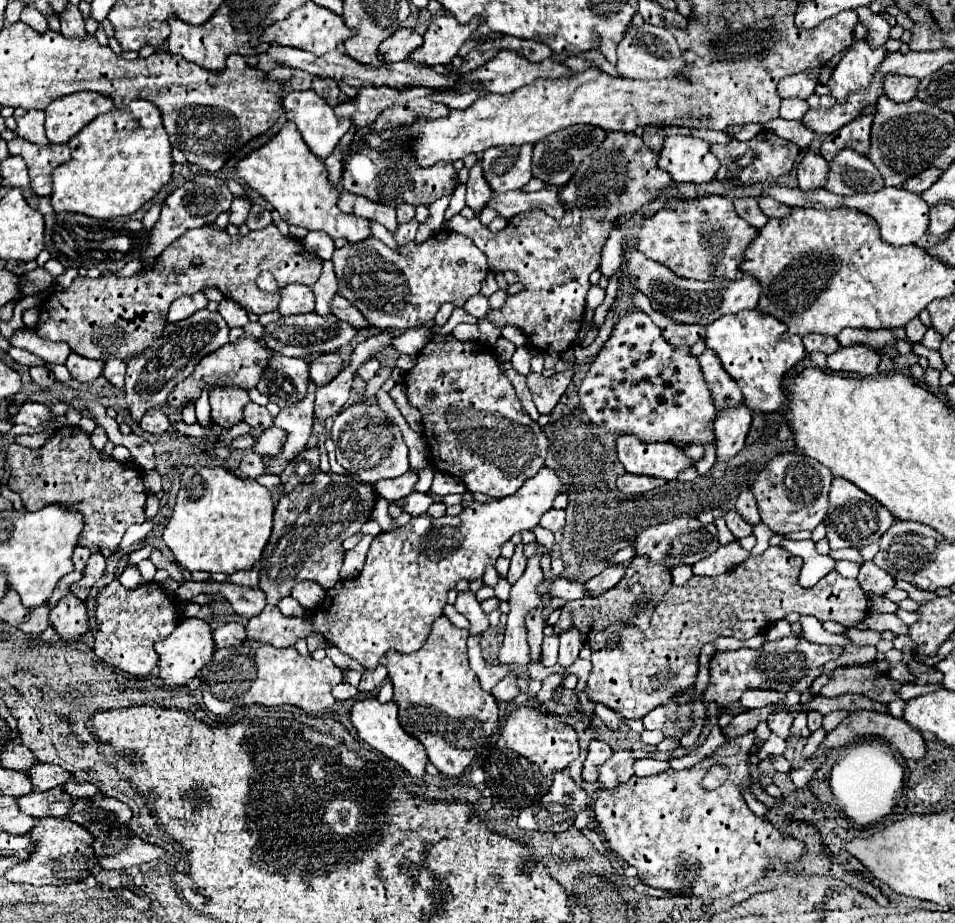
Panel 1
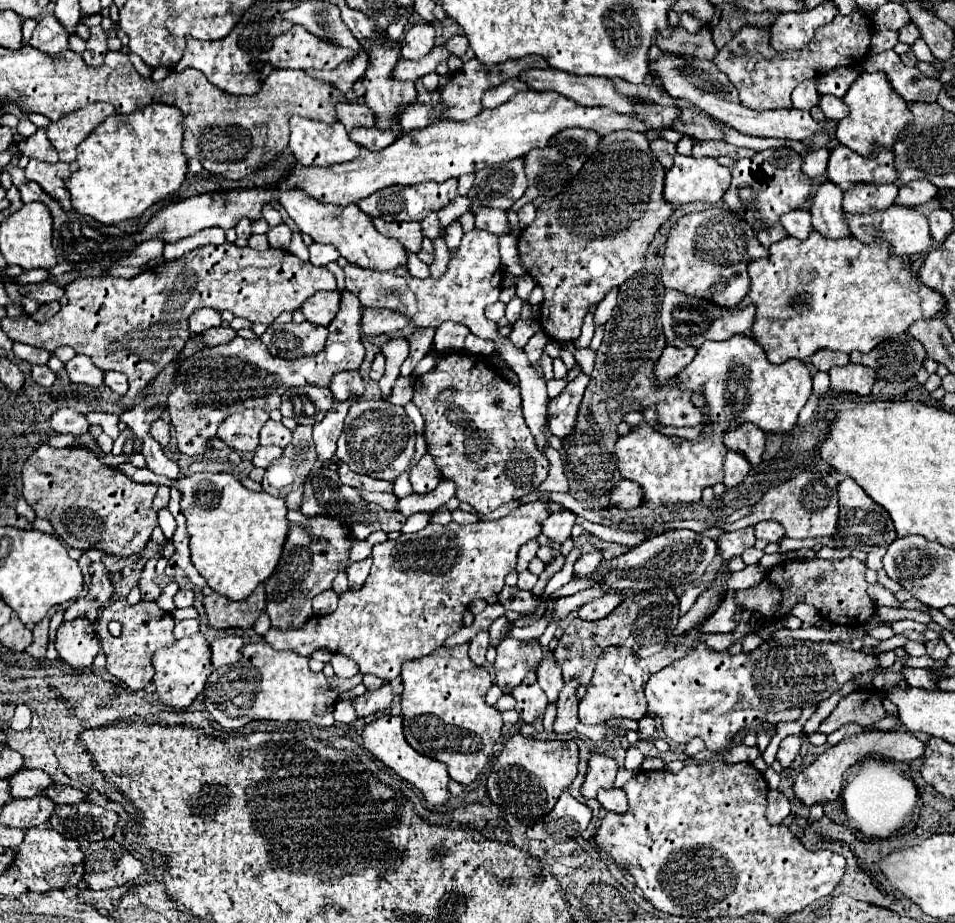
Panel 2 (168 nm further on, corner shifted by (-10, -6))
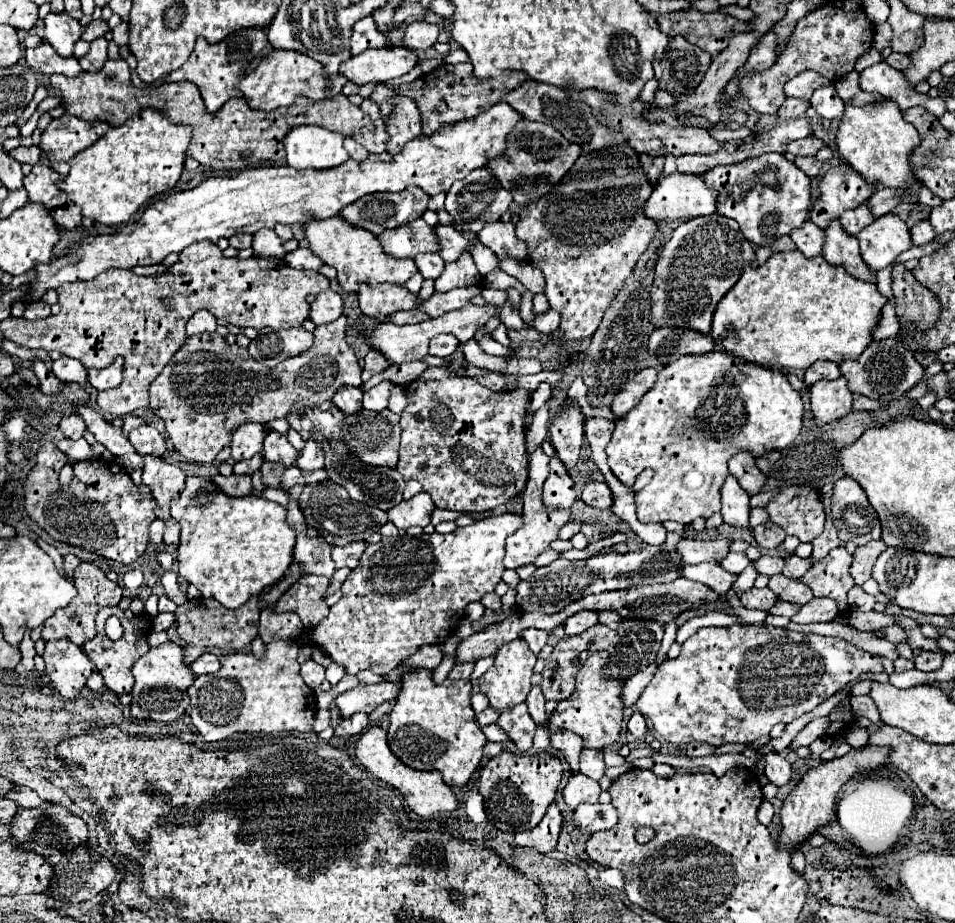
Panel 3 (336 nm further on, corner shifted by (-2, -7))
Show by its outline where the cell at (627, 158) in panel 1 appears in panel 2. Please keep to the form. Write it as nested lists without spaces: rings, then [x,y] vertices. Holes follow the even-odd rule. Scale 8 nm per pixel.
[[[615,131],[601,137],[595,153],[585,161],[565,191],[541,203],[535,221],[525,227],[519,237],[519,257],[527,273],[545,291],[539,323],[549,337],[557,341],[575,341],[581,335],[583,317],[589,307],[601,303],[609,289],[621,287],[629,277],[643,269],[647,247],[659,227],[675,211],[673,205],[661,197],[663,183],[665,169],[661,169],[661,163],[653,157],[647,137],[635,131]]]

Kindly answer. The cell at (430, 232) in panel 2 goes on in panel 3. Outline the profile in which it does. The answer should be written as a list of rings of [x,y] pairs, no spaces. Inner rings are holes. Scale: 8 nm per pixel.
[[[433,226],[433,232],[437,234],[437,242],[441,242],[441,258],[445,258],[445,262],[453,262],[459,258],[459,254],[463,250],[469,250],[469,242],[453,228],[453,226]]]

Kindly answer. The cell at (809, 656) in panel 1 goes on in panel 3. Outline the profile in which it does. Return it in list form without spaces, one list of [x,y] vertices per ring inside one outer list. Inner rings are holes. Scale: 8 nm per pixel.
[[[763,626],[701,628],[683,644],[677,658],[659,666],[657,674],[635,702],[635,710],[653,722],[657,734],[677,746],[689,742],[705,742],[711,746],[731,742],[749,744],[761,736],[769,736],[773,724],[789,724],[805,712],[811,712],[845,684],[857,680],[863,672],[883,672],[881,658],[839,638],[785,632],[783,628],[765,630]]]

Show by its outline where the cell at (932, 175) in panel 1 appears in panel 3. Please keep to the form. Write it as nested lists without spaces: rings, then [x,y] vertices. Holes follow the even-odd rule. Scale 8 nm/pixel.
[[[879,188],[871,198],[869,198],[869,208],[873,212],[873,216],[883,216],[883,214],[889,214],[893,212],[901,202],[903,202],[905,194],[901,194],[901,190],[897,188]]]

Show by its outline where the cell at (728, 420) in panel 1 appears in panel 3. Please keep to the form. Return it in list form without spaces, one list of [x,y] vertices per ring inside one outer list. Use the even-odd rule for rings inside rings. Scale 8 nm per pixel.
[[[727,476],[721,488],[721,516],[731,526],[749,528],[749,494],[739,486],[737,478]]]

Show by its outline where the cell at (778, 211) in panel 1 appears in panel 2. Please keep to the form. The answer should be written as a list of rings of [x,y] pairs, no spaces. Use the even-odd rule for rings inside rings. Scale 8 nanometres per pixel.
[[[795,209],[793,213],[785,213],[785,217],[781,217],[781,225],[787,229],[789,235],[797,239],[807,239],[815,231],[811,223],[811,213],[805,209]]]

